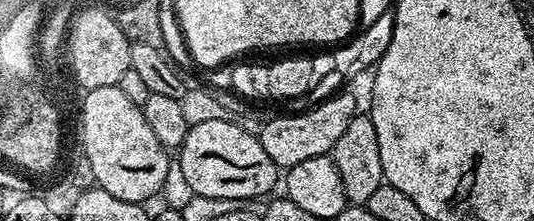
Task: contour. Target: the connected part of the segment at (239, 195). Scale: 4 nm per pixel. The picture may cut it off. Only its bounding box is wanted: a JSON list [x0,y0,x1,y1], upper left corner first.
[179,119,279,203]

